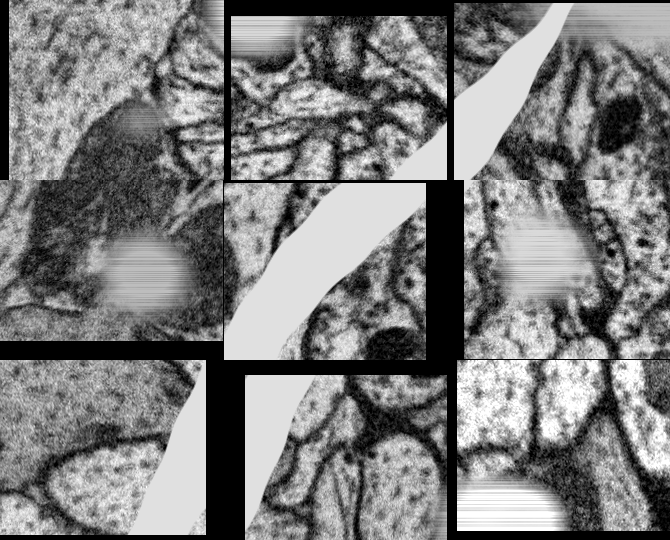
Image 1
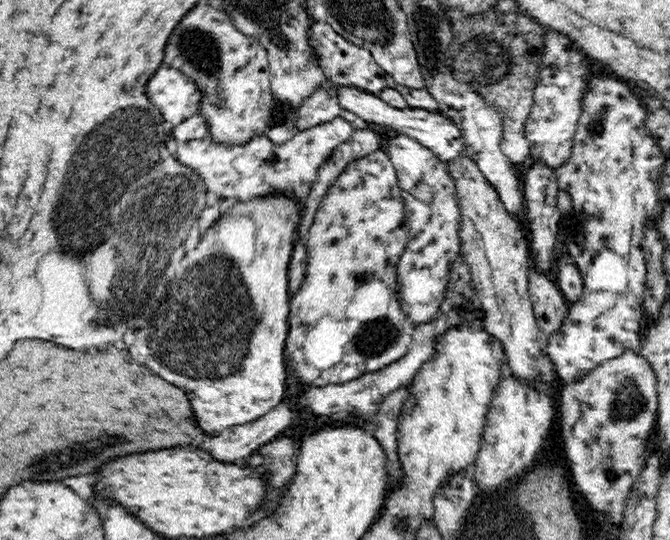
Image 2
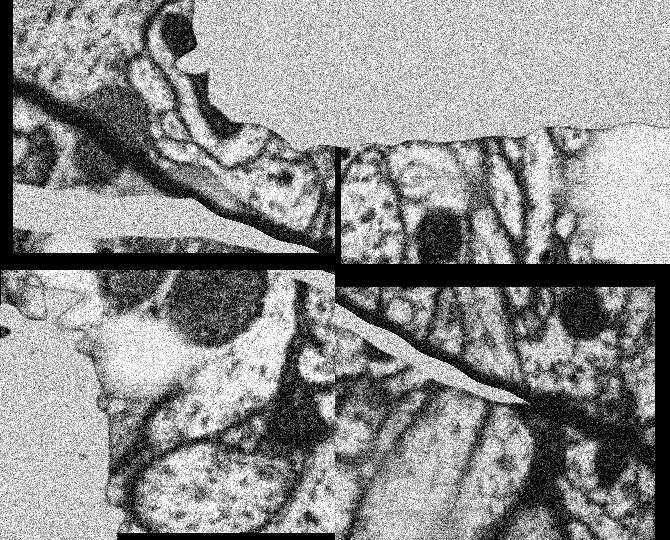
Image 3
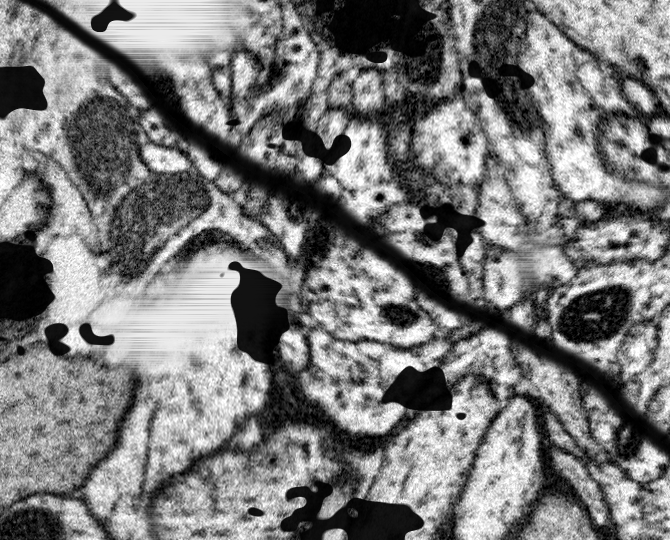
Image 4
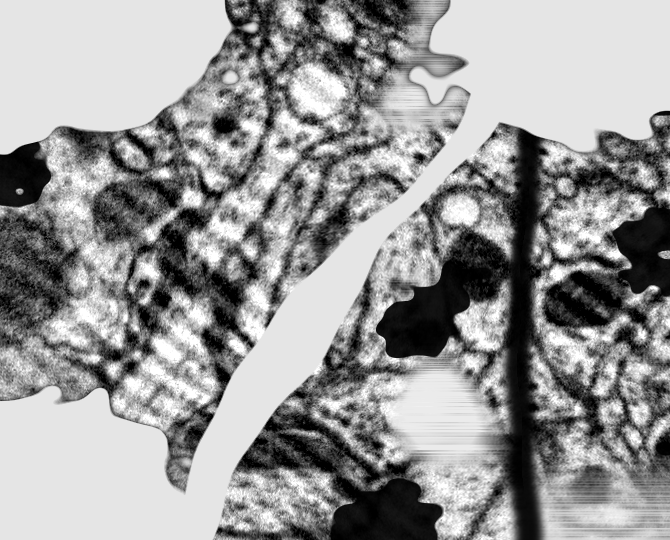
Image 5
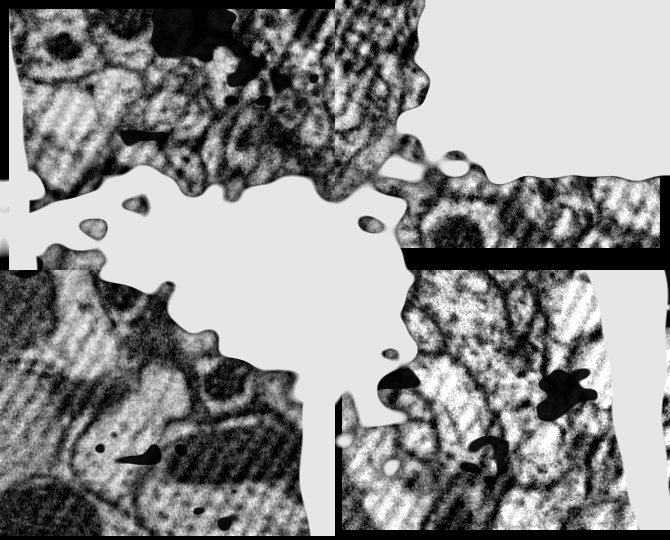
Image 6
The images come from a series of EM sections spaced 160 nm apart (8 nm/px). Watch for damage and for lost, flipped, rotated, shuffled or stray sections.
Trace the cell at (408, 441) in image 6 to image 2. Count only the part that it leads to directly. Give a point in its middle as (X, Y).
(256, 168)

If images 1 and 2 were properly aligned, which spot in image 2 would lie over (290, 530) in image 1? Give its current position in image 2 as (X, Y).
(226, 491)

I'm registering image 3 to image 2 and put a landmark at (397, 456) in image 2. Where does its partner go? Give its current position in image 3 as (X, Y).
(390, 478)

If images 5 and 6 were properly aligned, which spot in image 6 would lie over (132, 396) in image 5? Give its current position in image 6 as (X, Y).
(119, 409)

